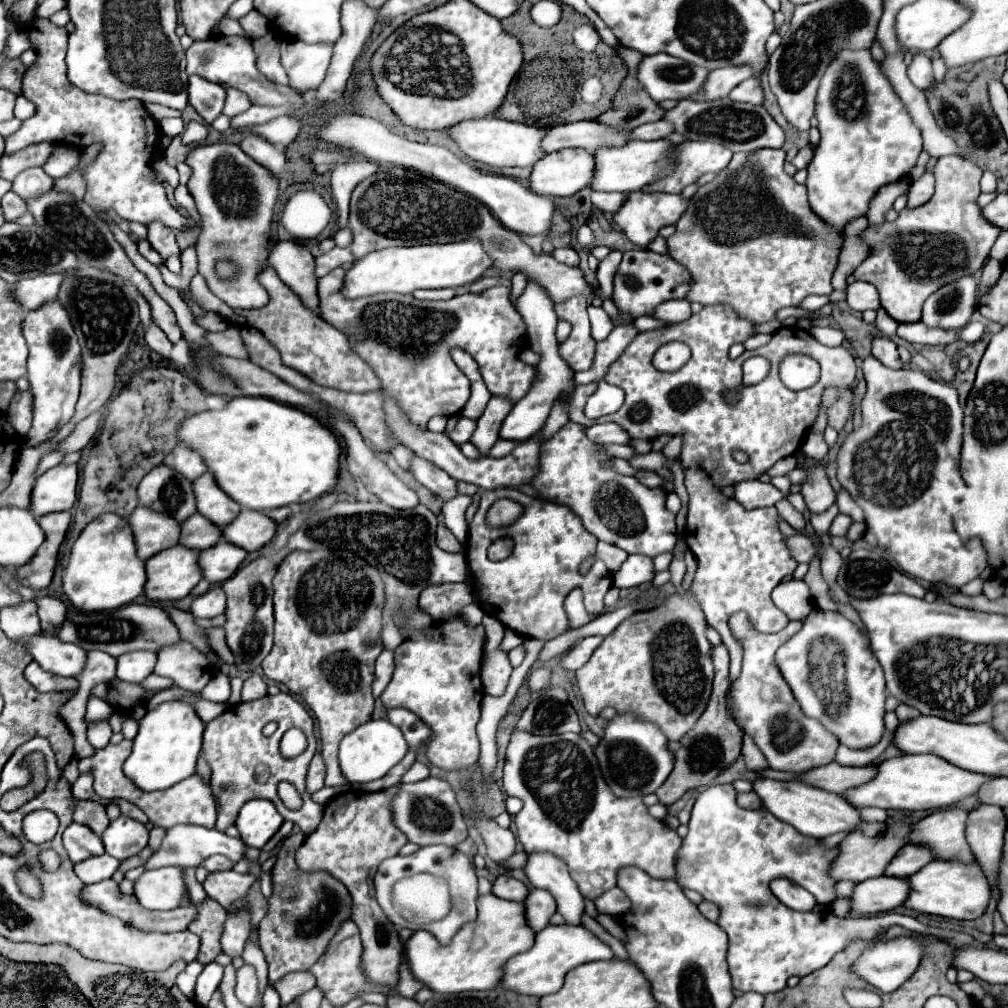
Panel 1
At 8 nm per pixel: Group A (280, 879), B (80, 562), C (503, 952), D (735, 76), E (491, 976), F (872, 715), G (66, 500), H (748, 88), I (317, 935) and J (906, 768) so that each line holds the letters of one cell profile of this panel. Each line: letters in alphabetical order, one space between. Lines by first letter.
A I
B
C E
D
F
G
H
J

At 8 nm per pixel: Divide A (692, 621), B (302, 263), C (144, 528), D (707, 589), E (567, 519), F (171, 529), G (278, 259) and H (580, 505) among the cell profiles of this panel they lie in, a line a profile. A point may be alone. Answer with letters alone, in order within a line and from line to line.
A
B G
C F
D
E
H

